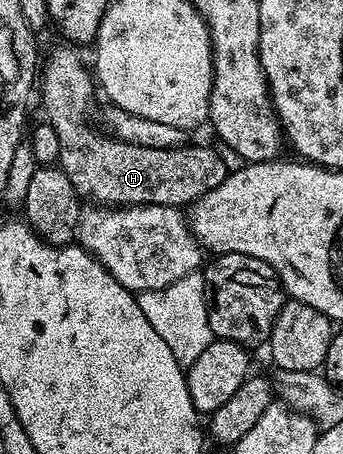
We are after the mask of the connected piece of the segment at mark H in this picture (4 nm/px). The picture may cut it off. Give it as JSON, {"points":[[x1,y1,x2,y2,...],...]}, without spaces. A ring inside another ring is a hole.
{"points":[[71,47,68,48,56,48,48,56,48,61,43,61,42,64,42,79,39,81,39,89,42,90,42,96,44,98,44,108,48,111,46,116,47,123,52,124,54,130,58,134,58,146,60,147,60,156,58,159,58,167,66,174,66,178,70,178,70,182,74,182,74,190,85,201,91,202,96,206,127,206,127,205,143,205,143,204,161,204,161,205,180,205,188,206,193,202,200,199,201,196,206,195,210,190,214,190,214,186,218,186,223,180,228,177,230,171,229,165,224,165,224,160,215,152,212,148,192,148,192,146,185,146,172,149,150,149,145,146,128,145,124,141,117,140,112,135,109,135,107,131,101,130,99,127,91,128,88,125,88,83,93,83,94,76,86,65,80,61,80,56]]}

